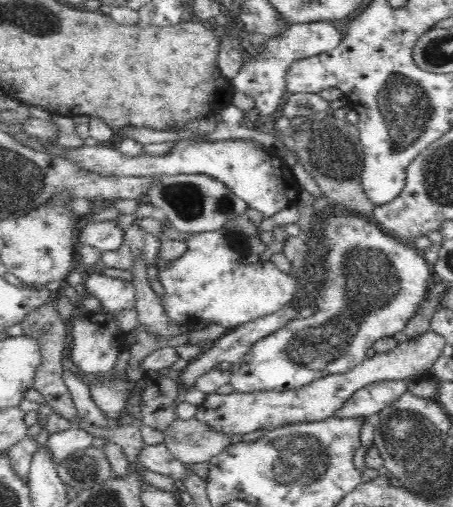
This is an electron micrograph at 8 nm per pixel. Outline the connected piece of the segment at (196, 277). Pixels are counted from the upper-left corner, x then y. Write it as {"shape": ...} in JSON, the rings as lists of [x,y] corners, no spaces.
{"shape":[[[218,230],[197,233],[187,241],[188,250],[169,266],[158,271],[159,282],[165,288],[161,302],[171,320],[196,325],[202,320],[234,329],[254,319],[272,315],[294,302],[297,281],[282,273],[271,262],[244,265],[239,261],[249,255],[245,235]]]}

